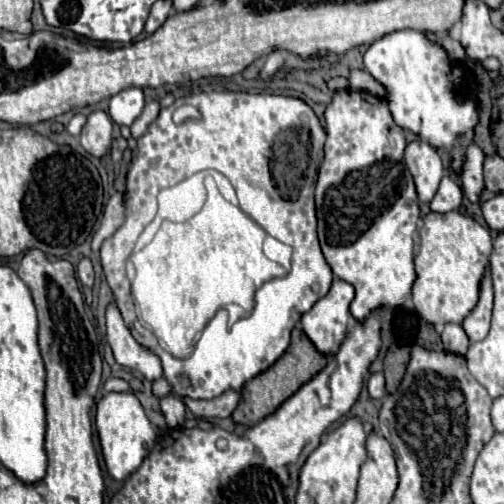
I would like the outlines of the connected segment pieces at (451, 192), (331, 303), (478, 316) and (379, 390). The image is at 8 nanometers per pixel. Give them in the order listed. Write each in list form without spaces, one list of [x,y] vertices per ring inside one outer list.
[[[444,176],[434,200],[430,202],[430,210],[432,212],[450,212],[450,210],[458,210],[460,204],[462,204],[460,186],[450,176]]]
[[[334,278],[330,292],[302,316],[302,328],[320,354],[336,354],[344,342],[350,318],[348,306],[352,300],[354,288],[348,282]]]
[[[486,270],[482,276],[482,282],[480,282],[480,300],[478,300],[476,308],[462,322],[462,328],[466,330],[466,334],[472,342],[486,338],[486,334],[490,330],[492,302],[494,302],[494,288],[492,288],[490,270]]]
[[[372,372],[370,376],[368,376],[368,394],[372,396],[372,398],[382,398],[382,394],[386,392],[384,390],[384,374],[382,372]]]

